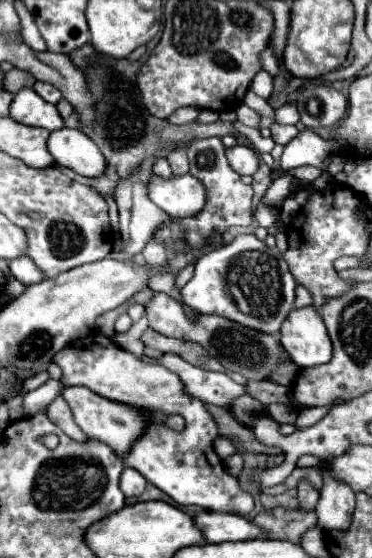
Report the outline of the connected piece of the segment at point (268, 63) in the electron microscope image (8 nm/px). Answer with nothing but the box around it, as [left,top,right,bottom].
[261,46,279,76]

